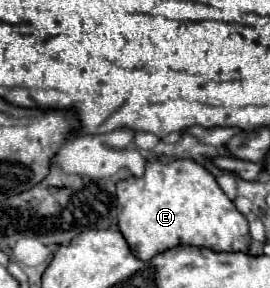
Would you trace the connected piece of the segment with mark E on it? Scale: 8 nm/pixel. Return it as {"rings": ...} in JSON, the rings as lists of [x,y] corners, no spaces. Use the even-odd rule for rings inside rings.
{"rings":[[[193,159],[169,163],[149,161],[143,177],[117,183],[117,221],[135,257],[143,261],[177,245],[197,245],[213,251],[247,251],[251,235],[247,219],[221,191],[215,177]]]}

